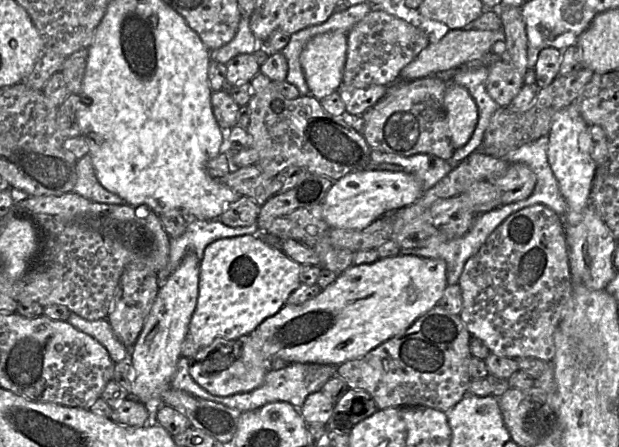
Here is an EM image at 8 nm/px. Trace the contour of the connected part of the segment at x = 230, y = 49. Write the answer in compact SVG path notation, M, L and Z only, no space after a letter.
M242 17L235 37L226 45L212 50L211 59L227 64L239 54L254 53L261 48L262 43L251 29L250 18Z

